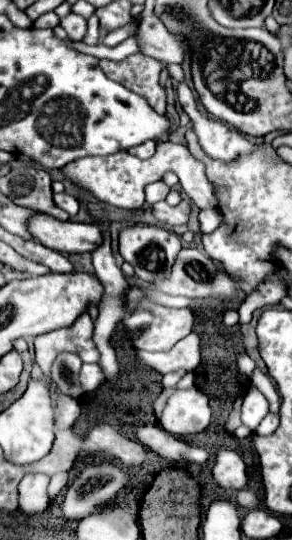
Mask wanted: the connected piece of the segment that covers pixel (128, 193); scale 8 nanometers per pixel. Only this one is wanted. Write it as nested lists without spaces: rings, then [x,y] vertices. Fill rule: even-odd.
[[[157,141],[157,151],[147,161],[135,159],[127,151],[119,151],[119,153],[107,155],[107,157],[77,159],[77,161],[65,165],[59,171],[73,185],[77,185],[79,189],[91,193],[101,203],[121,207],[121,209],[139,209],[139,207],[143,207],[143,203],[145,203],[145,193],[143,193],[145,185],[149,185],[153,181],[159,181],[167,171],[173,171],[179,177],[185,195],[191,197],[191,201],[199,209],[217,209],[217,189],[213,187],[213,183],[209,183],[209,179],[205,179],[205,163],[195,159],[189,153],[187,147],[171,143],[171,141]]]

